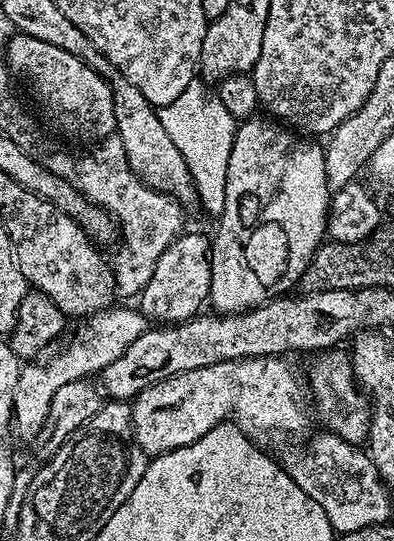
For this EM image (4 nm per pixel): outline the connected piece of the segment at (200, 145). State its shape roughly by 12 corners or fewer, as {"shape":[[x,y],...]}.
{"shape":[[198,80],[157,107],[208,213],[239,123]]}

